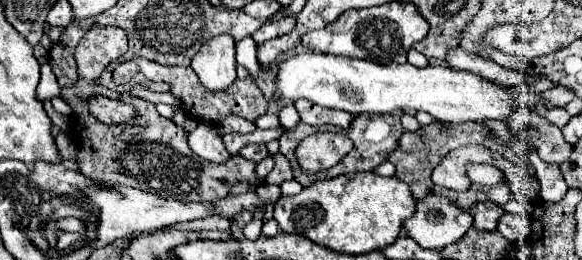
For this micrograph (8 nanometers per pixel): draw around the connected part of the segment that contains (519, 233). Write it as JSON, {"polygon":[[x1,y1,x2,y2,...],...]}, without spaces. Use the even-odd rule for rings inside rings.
{"polygon":[[505,213,501,219,499,219,499,225,497,225,497,231,509,239,511,243,519,241,519,239,525,239,529,235,529,217,527,215,513,215,513,213]]}

